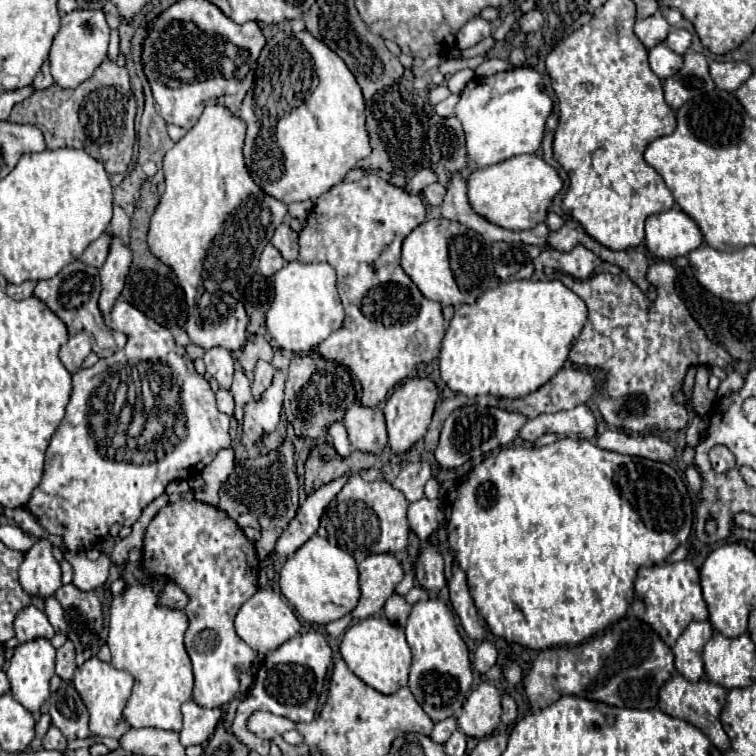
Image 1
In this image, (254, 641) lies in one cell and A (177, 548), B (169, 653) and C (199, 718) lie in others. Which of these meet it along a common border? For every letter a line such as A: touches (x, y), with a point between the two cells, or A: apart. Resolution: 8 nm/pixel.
A: touches (235, 628)
B: apart
C: apart

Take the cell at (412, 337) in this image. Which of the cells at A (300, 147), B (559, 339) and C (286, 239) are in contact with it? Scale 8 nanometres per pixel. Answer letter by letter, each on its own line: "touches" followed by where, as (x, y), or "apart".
A: touches (328, 191)
B: touches (441, 340)
C: touches (298, 245)

